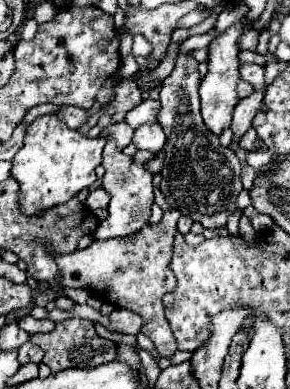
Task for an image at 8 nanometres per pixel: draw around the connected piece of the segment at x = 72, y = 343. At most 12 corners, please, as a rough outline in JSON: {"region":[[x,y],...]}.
{"region":[[65,319],[29,341],[53,373],[115,359],[93,323]]}

